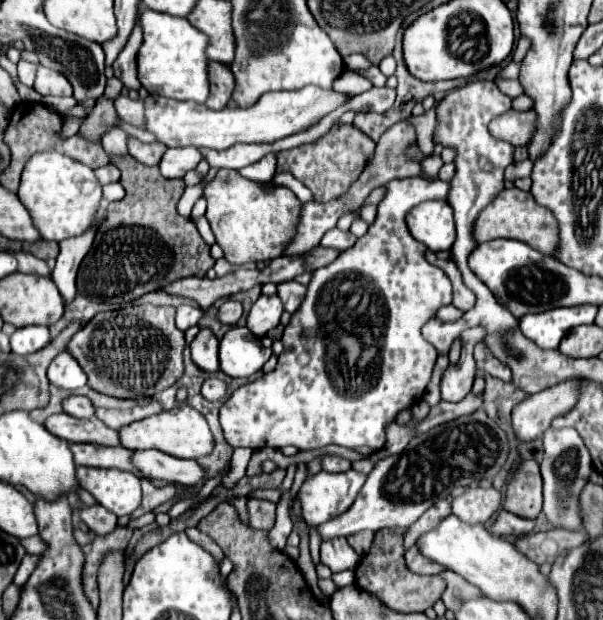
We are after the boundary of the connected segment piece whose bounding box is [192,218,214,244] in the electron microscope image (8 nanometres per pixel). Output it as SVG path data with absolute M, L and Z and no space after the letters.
M192 218L192 222L196 224L200 236L202 236L208 244L214 244L214 234L212 234L212 228L210 228L208 220L206 220L206 218Z

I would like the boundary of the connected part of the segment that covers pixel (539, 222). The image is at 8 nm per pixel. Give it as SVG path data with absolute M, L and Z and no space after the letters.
M504 188L502 194L494 198L494 202L490 202L490 206L482 210L482 214L478 214L478 222L474 224L474 238L478 238L478 244L494 238L512 238L526 242L542 254L552 254L558 244L558 224L548 208L534 202L530 192L518 188Z

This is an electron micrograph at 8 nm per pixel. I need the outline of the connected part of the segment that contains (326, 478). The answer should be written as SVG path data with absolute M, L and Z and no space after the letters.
M356 470L342 474L318 472L310 476L296 494L300 500L302 518L308 522L308 526L320 526L330 518L346 512L364 482L366 474Z

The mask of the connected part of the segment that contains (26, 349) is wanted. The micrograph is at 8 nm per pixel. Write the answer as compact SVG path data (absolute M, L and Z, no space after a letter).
M28 326L28 328L18 328L10 336L10 346L14 354L32 354L40 348L44 348L50 342L50 332L46 326Z

